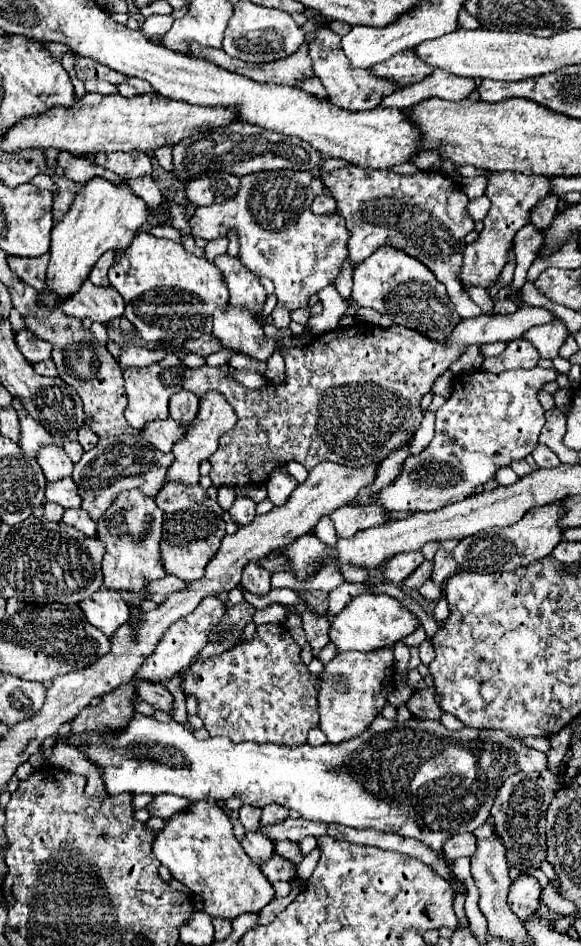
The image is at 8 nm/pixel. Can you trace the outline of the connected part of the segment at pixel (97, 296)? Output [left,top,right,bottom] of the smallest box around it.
[59,280,123,324]

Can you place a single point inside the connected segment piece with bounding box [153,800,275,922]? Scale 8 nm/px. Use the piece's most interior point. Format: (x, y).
(198, 847)

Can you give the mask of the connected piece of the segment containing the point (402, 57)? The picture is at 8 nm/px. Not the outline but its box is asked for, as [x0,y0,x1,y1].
[369,50,433,88]

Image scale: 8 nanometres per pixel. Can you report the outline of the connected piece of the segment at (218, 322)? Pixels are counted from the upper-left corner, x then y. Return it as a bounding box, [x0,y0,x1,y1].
[213,308,281,362]

